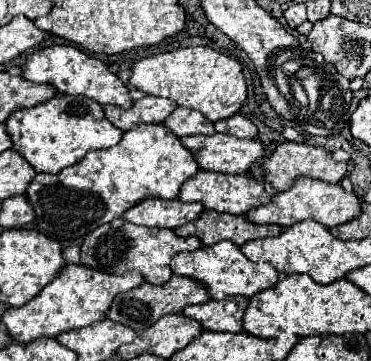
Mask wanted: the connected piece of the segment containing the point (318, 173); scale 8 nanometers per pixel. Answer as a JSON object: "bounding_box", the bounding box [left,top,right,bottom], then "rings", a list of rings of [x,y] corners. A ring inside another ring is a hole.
{"bounding_box":[263,141,347,191],"rings":[[[283,141],[263,161],[263,177],[273,185],[275,191],[289,189],[297,177],[311,177],[311,179],[321,179],[327,183],[339,183],[345,175],[347,175],[347,163],[335,161],[329,151],[325,151],[323,147],[313,147],[307,141],[303,141],[303,143]]]}

